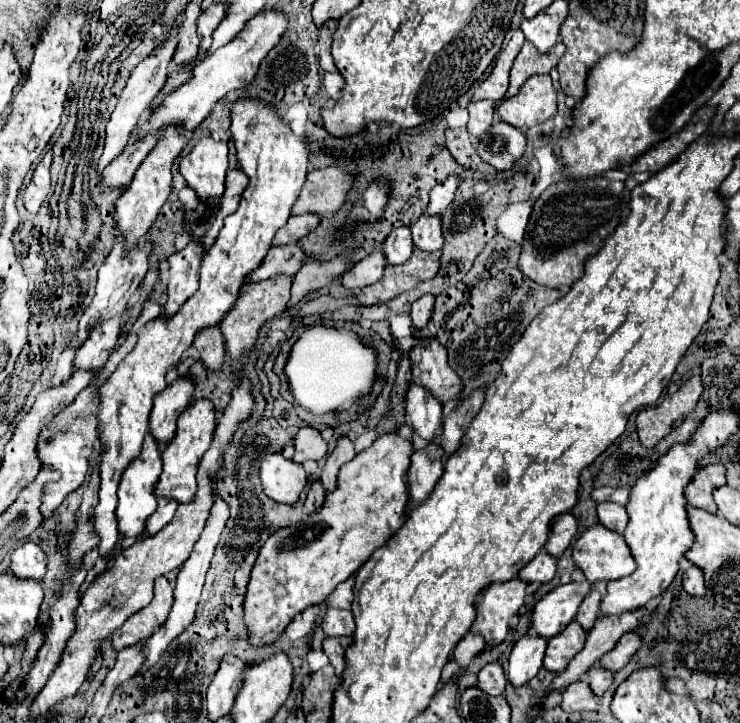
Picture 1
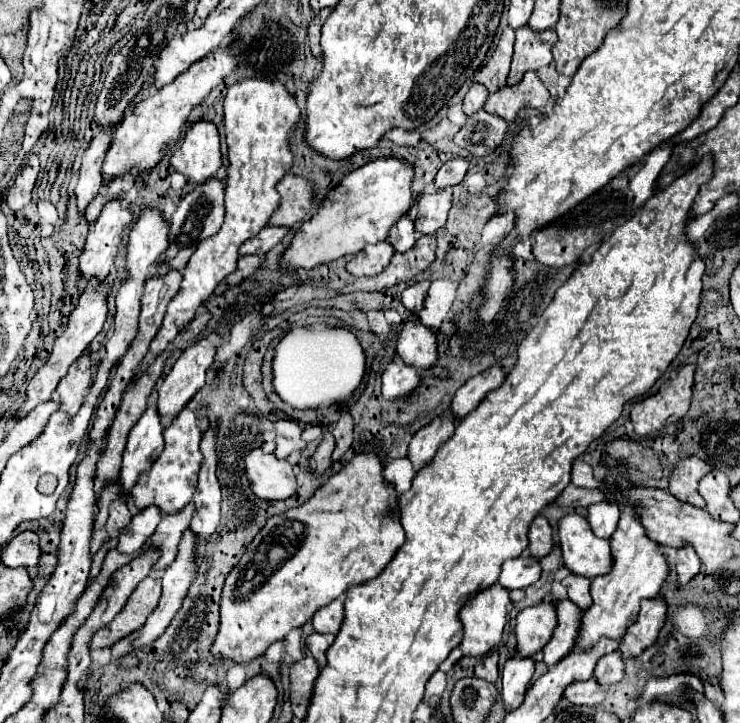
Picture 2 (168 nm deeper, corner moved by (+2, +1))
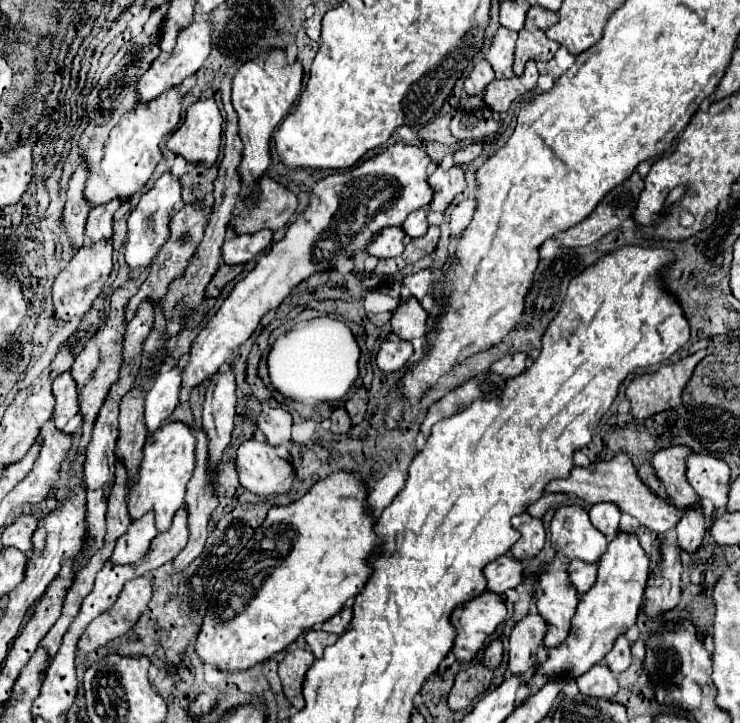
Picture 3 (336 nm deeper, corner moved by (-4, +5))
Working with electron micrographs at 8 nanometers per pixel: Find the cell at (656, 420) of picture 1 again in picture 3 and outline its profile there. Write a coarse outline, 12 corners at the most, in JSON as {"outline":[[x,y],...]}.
{"outline":[[699,350],[627,386],[631,414],[645,420],[681,404],[681,392],[705,356]]}

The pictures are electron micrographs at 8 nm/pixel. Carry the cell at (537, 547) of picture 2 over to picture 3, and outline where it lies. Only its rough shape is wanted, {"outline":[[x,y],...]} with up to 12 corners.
{"outline":[[529,514],[511,518],[521,534],[509,552],[533,558],[545,544],[543,522]]}

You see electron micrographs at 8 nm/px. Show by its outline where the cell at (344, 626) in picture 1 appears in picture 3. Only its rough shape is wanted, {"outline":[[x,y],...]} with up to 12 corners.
{"outline":[[343,606],[323,622],[325,632],[343,634],[353,618],[351,606]]}

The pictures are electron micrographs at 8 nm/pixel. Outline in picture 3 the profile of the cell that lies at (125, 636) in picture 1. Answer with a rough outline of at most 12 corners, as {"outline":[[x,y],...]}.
{"outline":[[149,578],[127,582],[111,610],[77,642],[97,650],[135,626],[153,590]]}

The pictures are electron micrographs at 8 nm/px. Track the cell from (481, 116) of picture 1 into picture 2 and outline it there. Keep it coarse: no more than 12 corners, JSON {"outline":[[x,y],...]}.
{"outline":[[473,84],[463,100],[467,116],[483,108],[489,90]]}

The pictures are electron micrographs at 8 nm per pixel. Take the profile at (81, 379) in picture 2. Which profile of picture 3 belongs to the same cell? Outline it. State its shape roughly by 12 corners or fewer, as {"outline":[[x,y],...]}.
{"outline":[[69,372],[53,382],[53,422],[61,430],[79,412]]}

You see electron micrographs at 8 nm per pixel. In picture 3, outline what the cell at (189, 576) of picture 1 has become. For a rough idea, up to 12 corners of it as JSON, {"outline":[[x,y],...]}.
{"outline":[[217,372],[203,402],[211,470],[231,442],[235,376]]}

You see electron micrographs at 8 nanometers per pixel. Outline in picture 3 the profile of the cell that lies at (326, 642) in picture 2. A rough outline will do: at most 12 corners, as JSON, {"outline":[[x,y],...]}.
{"outline":[[309,630],[305,636],[315,658],[323,656],[325,646],[333,644],[339,636]]}

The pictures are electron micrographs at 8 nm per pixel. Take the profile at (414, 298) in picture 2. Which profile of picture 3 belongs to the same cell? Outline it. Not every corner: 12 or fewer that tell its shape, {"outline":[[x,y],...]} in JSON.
{"outline":[[431,270],[407,274],[403,284],[421,300],[431,292]]}

